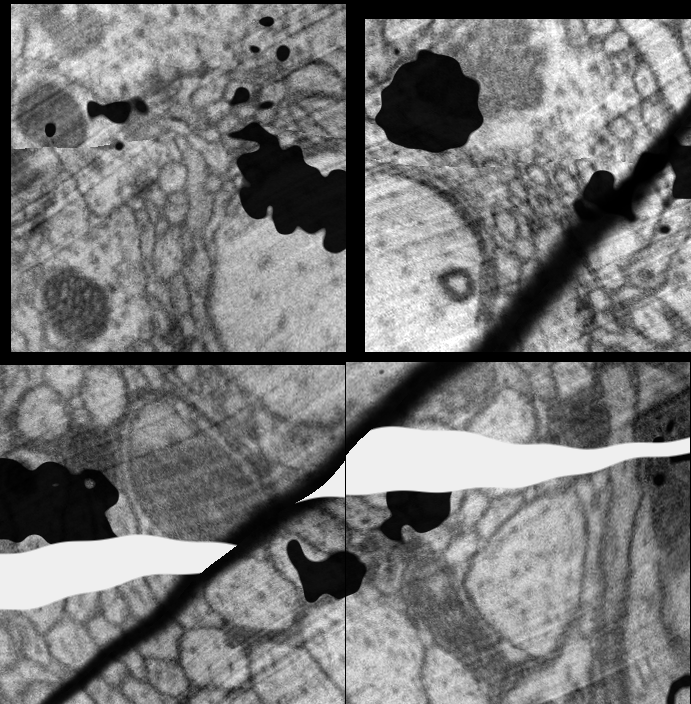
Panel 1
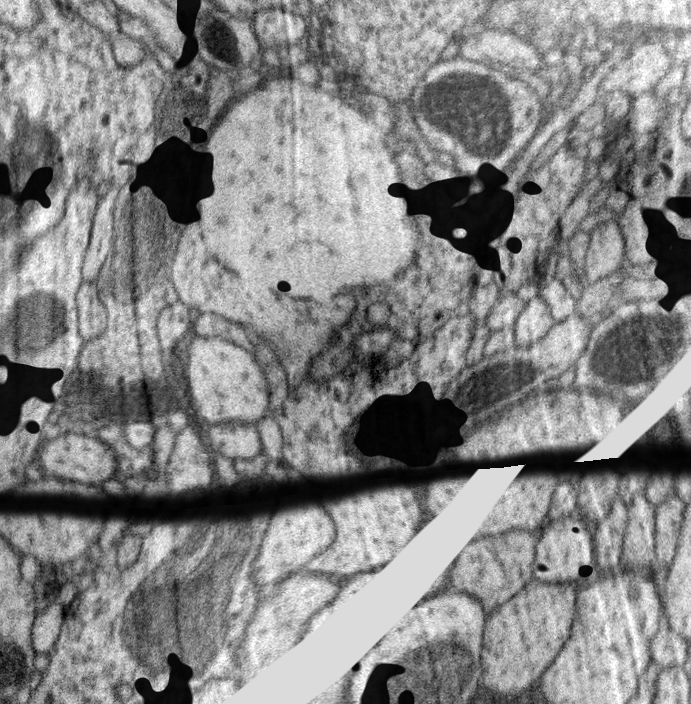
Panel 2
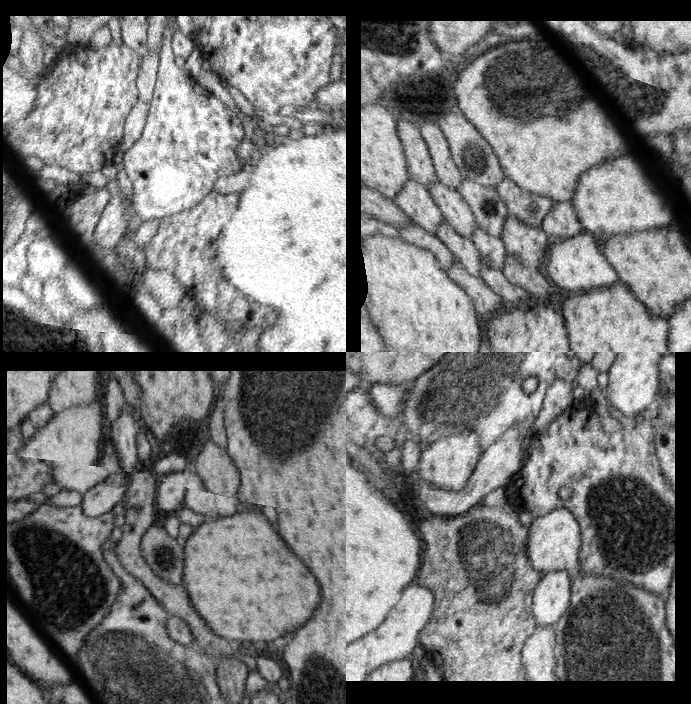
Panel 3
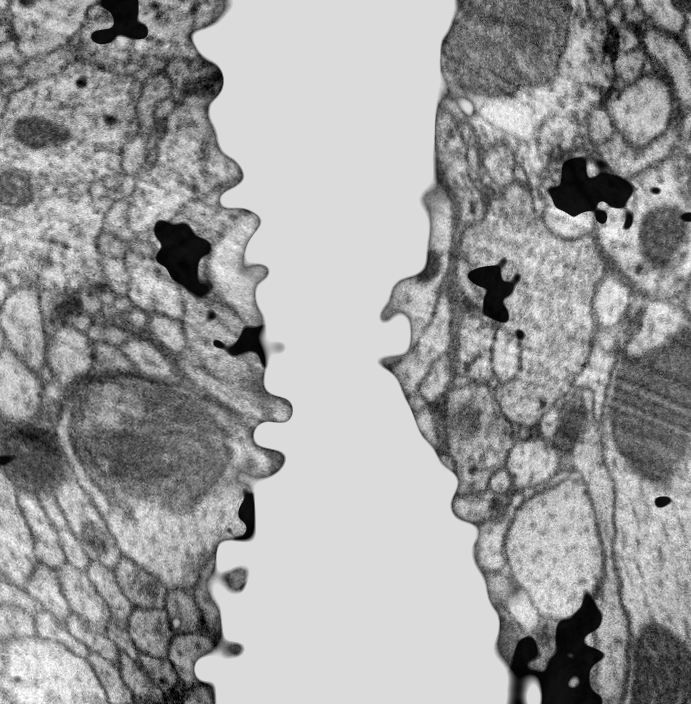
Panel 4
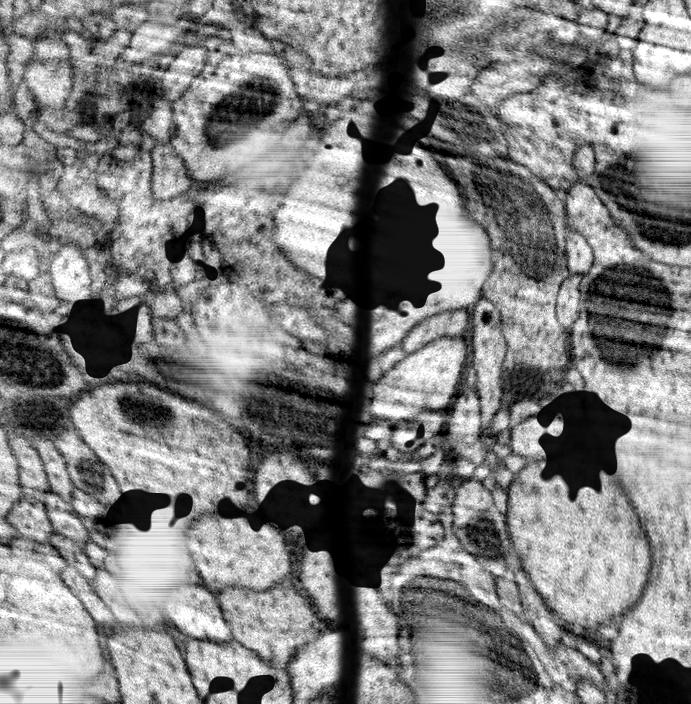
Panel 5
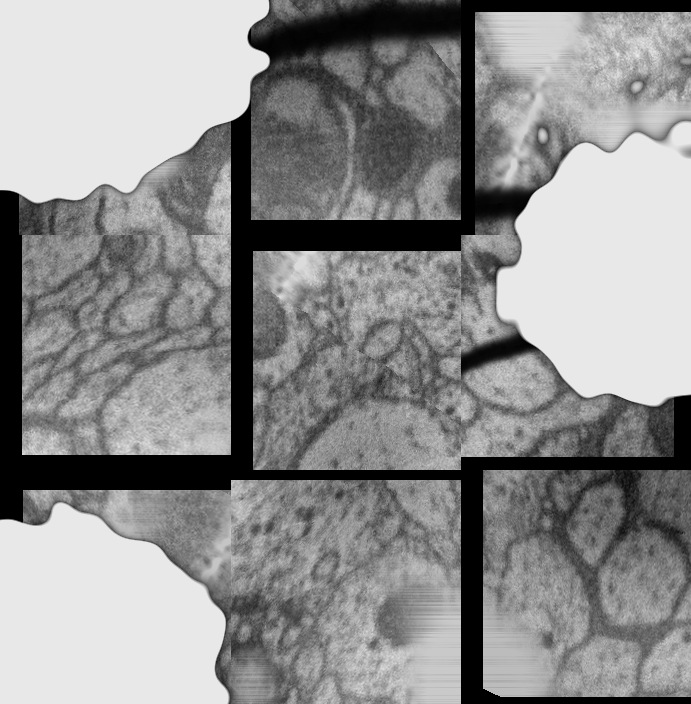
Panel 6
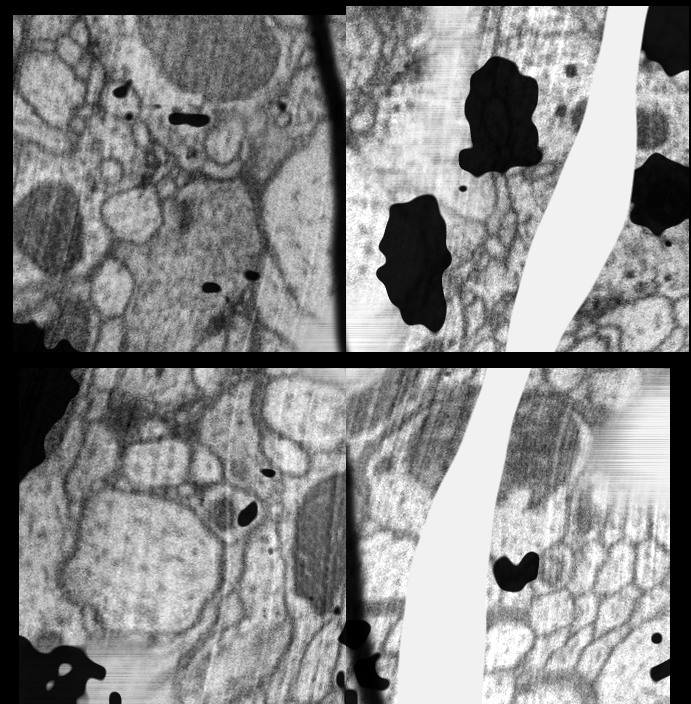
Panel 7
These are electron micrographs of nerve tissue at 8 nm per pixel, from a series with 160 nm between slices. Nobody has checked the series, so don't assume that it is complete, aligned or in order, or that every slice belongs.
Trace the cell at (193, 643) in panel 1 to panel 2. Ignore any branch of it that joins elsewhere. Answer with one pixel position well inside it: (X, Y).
(562, 550)

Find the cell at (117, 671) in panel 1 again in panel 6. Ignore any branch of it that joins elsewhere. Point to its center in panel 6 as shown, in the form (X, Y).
(110, 349)

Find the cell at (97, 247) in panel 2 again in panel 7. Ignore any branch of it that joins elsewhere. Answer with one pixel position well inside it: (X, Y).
(110, 286)

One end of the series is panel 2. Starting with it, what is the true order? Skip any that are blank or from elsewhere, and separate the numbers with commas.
2, 5, 3, 7, 4, 6, 1

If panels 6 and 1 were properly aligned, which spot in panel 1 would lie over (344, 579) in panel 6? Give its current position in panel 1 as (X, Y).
(112, 70)

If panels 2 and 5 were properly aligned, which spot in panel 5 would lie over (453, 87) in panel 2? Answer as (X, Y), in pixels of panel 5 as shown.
(267, 73)

